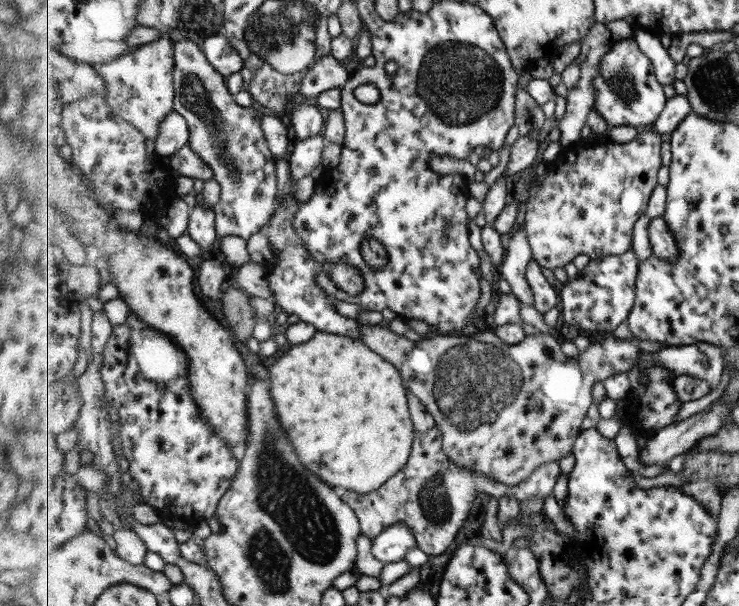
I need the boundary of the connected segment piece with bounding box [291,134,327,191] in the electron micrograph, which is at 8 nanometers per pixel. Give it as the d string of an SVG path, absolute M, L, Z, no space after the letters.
M321 134L308 139L302 139L294 146L291 154L294 191L295 184L297 184L301 178L305 178L308 174L310 175L310 172L318 167L326 145L326 138Z

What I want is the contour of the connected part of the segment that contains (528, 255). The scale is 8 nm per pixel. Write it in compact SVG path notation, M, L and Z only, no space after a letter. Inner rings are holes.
M525 222L517 228L508 242L503 264L500 266L502 278L509 282L511 292L515 293L523 305L533 305L535 297L526 277L527 267L534 259Z

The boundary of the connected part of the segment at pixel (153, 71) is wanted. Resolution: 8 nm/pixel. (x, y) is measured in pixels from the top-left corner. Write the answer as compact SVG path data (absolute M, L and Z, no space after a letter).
M167 35L161 37L155 42L144 44L135 48L130 53L120 56L118 59L108 63L93 65L97 72L105 79L109 96L106 102L111 108L125 120L128 120L139 132L146 138L152 138L155 143L159 136L161 123L167 118L168 114L174 111L174 103L176 100L176 86L174 84L174 71L176 70L176 46Z

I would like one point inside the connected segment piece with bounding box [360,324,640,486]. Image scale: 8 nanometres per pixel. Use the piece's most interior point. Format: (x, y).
(504, 410)

